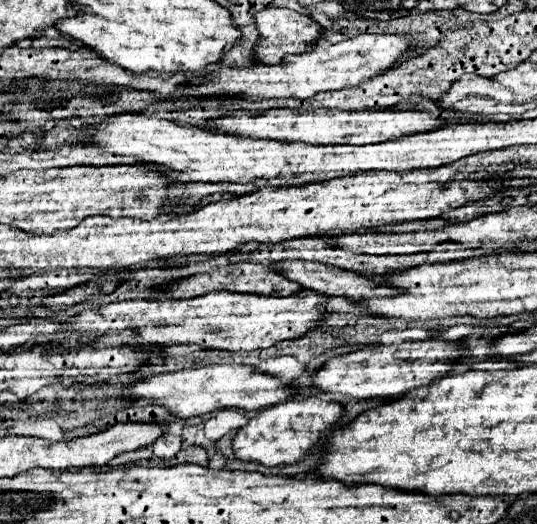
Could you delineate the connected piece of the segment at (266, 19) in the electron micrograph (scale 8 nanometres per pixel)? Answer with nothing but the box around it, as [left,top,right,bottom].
[257,9,321,65]

